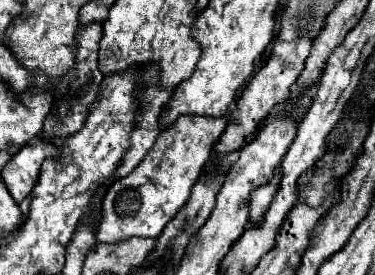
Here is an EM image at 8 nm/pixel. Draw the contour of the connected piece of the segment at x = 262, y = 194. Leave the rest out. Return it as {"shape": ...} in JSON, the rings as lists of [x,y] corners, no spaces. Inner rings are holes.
{"shape":[[[280,168],[274,170],[274,180],[270,180],[270,184],[256,188],[250,194],[250,224],[254,224],[254,220],[258,220],[258,216],[262,216],[262,212],[266,212],[266,208],[270,206],[274,192],[278,192],[278,180],[280,180]]]}

